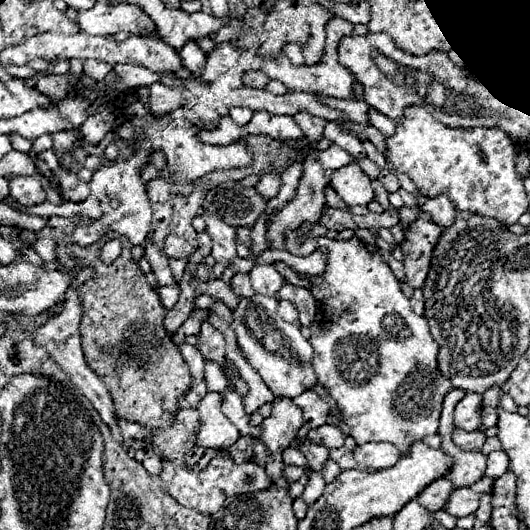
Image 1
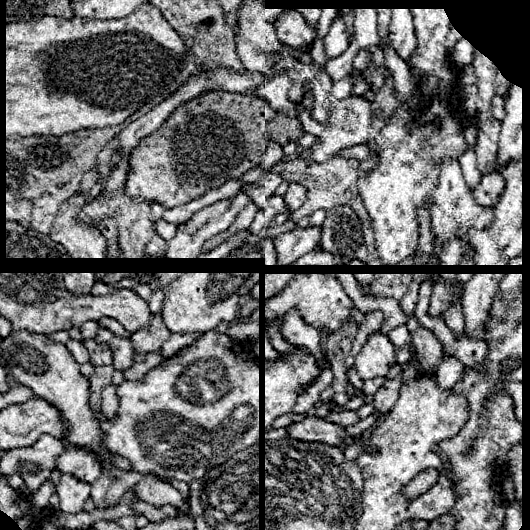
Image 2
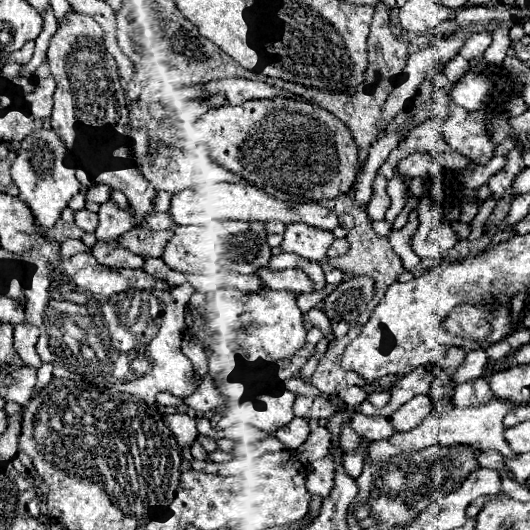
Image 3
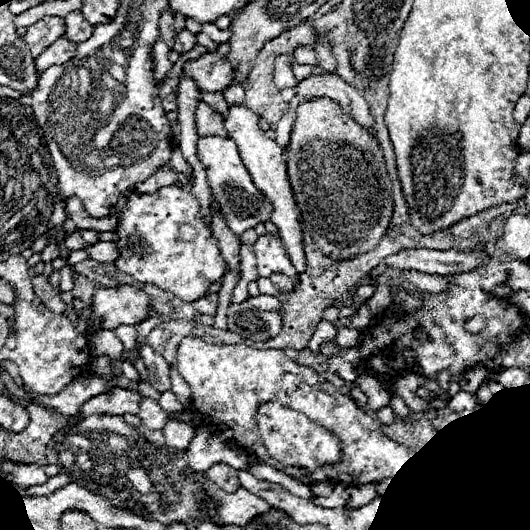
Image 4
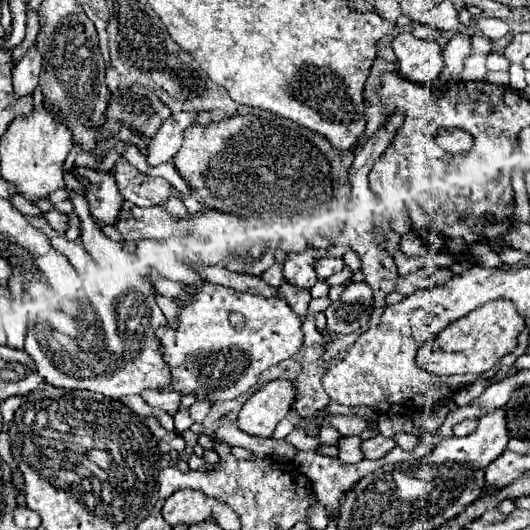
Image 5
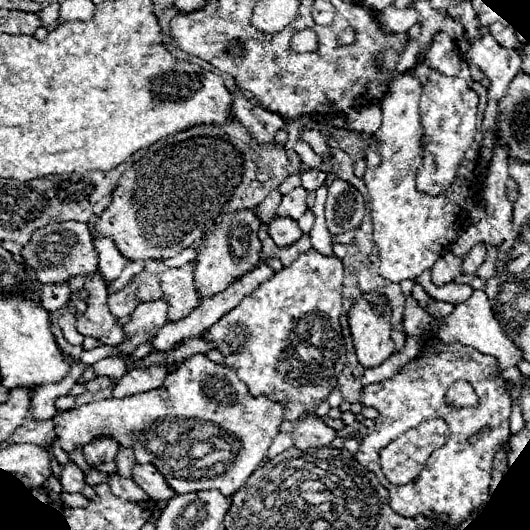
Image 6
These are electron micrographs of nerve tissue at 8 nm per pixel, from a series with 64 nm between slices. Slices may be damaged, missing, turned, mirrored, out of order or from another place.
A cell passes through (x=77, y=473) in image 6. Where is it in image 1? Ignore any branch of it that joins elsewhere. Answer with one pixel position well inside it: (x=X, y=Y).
(x=463, y=500)

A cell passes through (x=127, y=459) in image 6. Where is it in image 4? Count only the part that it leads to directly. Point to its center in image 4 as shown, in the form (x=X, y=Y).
(x=77, y=30)

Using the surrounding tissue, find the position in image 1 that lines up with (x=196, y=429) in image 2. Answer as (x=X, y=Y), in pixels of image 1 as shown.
(x=403, y=374)

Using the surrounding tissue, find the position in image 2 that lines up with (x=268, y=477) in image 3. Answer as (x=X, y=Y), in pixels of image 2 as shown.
(x=420, y=399)

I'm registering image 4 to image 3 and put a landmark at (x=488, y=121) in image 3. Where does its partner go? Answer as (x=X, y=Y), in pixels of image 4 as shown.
(x=468, y=349)

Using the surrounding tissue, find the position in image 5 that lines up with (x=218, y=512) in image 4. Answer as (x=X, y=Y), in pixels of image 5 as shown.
(x=489, y=448)

